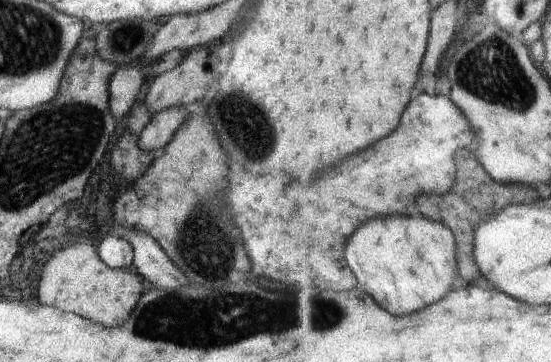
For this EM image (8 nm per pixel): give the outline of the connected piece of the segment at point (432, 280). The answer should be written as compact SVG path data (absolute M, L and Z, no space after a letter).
M390 215L370 220L350 239L346 258L349 268L357 274L360 286L370 293L388 312L405 317L420 313L432 305L444 301L462 284L458 268L459 240L457 234L443 222L425 217Z

